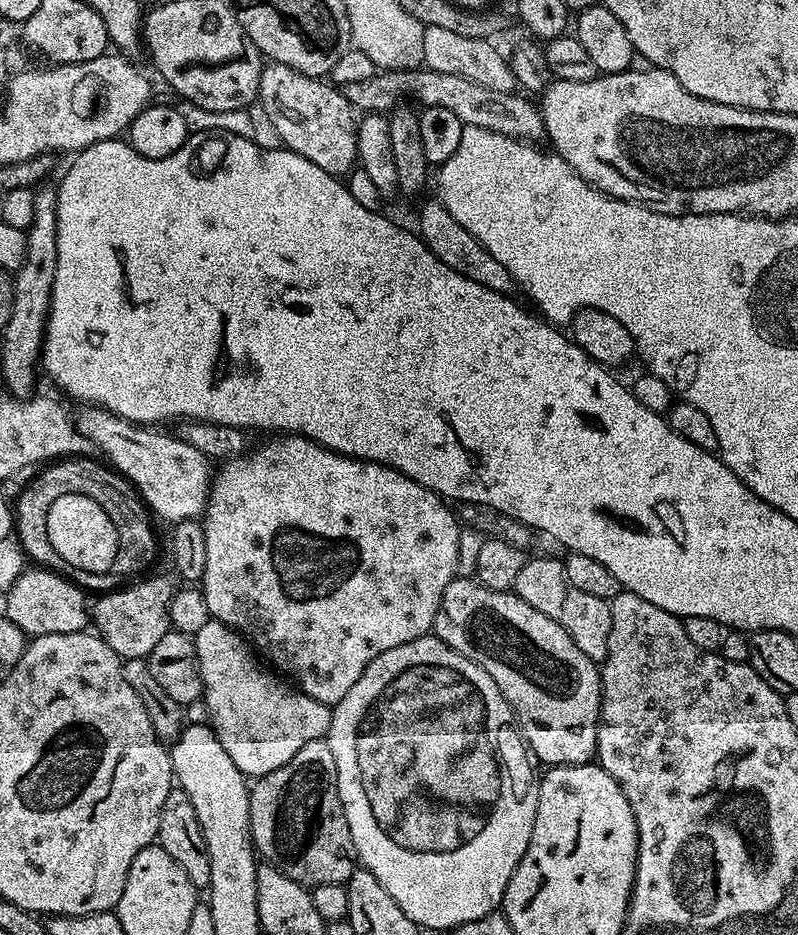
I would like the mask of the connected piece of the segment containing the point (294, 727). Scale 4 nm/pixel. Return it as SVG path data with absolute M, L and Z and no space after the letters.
M209 618L194 639L204 683L202 699L208 707L210 726L216 731L218 742L222 742L222 750L230 754L234 766L238 766L245 777L259 778L270 774L278 770L278 766L286 766L306 742L327 737L332 708L310 698L265 667L254 655L249 641L239 632Z

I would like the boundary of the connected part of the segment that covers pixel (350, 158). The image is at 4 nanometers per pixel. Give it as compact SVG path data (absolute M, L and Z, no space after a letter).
M268 62L260 69L259 107L264 107L264 116L272 123L274 131L280 135L279 143L289 152L306 158L306 162L314 162L326 174L337 178L352 172L357 163L356 158L356 125L352 104L344 97L343 91L337 85L324 78L307 76L290 66L282 66L275 62Z

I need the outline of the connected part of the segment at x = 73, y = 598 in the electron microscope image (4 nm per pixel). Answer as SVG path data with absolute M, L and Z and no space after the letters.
M39 566L25 570L3 597L7 618L24 631L25 637L35 638L46 634L74 634L83 632L90 624L90 608L84 604L85 593L67 575L47 571Z

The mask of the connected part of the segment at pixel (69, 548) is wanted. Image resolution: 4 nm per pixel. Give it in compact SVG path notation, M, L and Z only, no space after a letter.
M64 493L52 506L46 519L46 529L50 538L50 543L54 550L58 552L69 564L70 568L88 572L107 573L114 562L114 554L118 554L118 534L114 534L114 522L94 502L94 498L83 497L82 494Z

